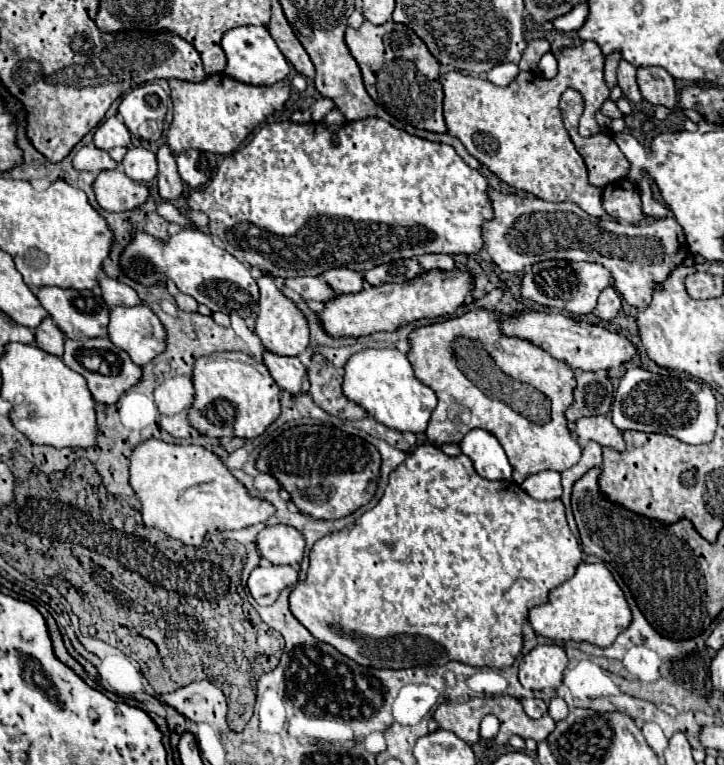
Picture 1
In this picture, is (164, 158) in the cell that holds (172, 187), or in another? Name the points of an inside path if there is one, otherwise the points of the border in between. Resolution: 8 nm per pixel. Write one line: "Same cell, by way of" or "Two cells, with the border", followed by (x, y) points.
Same cell, by way of (171, 167)

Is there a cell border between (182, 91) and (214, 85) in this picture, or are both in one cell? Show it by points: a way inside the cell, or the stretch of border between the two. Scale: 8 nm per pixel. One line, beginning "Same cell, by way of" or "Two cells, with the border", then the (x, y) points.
Same cell, by way of (198, 91)

